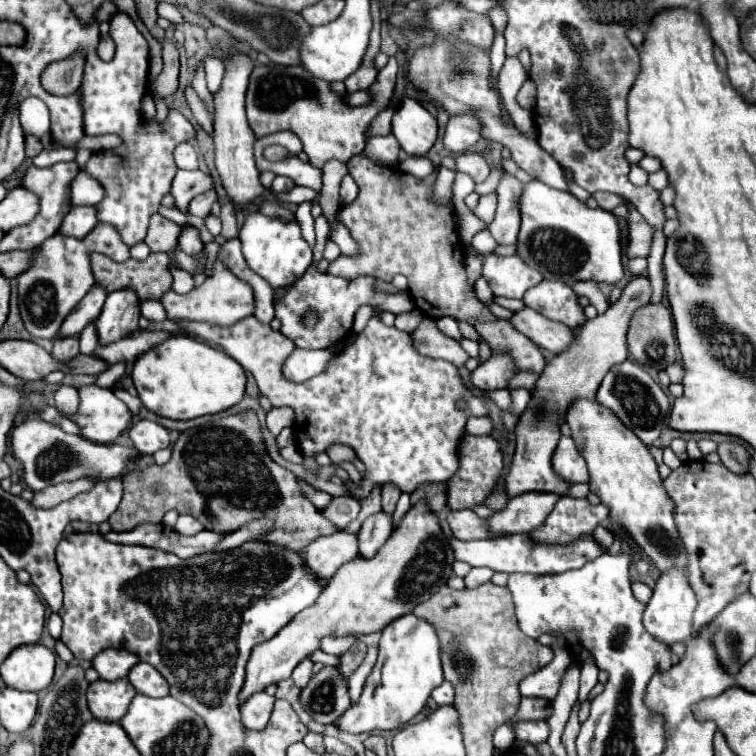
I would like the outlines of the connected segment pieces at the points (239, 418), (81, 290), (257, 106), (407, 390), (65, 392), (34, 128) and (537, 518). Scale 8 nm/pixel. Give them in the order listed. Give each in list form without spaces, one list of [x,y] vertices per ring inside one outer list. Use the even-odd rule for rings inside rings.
[[[253,412],[217,418],[205,426],[181,432],[173,444],[173,456],[165,466],[149,464],[125,476],[123,500],[107,522],[115,532],[133,530],[139,524],[161,522],[167,510],[191,514],[205,530],[219,534],[231,534],[257,518],[271,518],[273,526],[261,540],[271,546],[295,550],[297,554],[303,554],[315,538],[339,532],[303,496],[297,478],[267,456]]]
[[[99,222],[87,238],[67,238],[63,234],[53,234],[37,248],[31,266],[17,276],[19,290],[19,310],[25,324],[25,330],[35,338],[53,340],[61,328],[61,322],[67,314],[79,304],[79,300],[91,290],[93,274],[89,266],[89,252],[101,252],[111,256],[113,260],[127,260],[129,248],[119,238],[119,232],[105,222]],[[123,250],[123,252],[119,252]],[[125,254],[125,256],[123,256]]]
[[[391,56],[387,66],[377,74],[377,80],[371,84],[371,102],[365,106],[349,106],[343,98],[331,92],[329,82],[311,76],[301,66],[255,66],[249,90],[247,90],[247,120],[255,138],[263,138],[277,130],[295,132],[309,156],[309,162],[317,168],[323,168],[329,160],[347,162],[351,156],[361,154],[365,148],[365,132],[371,120],[383,112],[391,100],[395,78],[397,78],[397,58]]]
[[[373,308],[373,316],[371,316],[371,320],[367,322],[365,330],[357,336],[357,342],[355,342],[353,346],[345,348],[345,350],[341,352],[341,356],[339,356],[339,358],[337,358],[337,360],[335,360],[335,362],[333,362],[333,364],[331,364],[323,374],[319,374],[319,376],[315,376],[315,378],[311,378],[311,380],[307,380],[307,382],[303,382],[303,384],[291,384],[291,382],[287,382],[287,380],[281,376],[281,364],[283,364],[283,362],[285,362],[285,358],[295,350],[293,342],[291,342],[289,338],[285,338],[281,332],[271,330],[271,326],[269,326],[269,324],[259,322],[253,314],[251,314],[251,318],[243,318],[243,322],[235,322],[235,326],[215,326],[215,324],[205,324],[205,322],[191,322],[191,320],[175,320],[175,324],[177,324],[181,330],[185,330],[187,334],[195,334],[195,336],[199,336],[199,338],[207,340],[209,344],[223,348],[231,358],[235,358],[235,360],[237,360],[237,362],[239,362],[247,372],[251,372],[251,374],[255,376],[255,380],[257,380],[257,386],[259,386],[261,394],[265,394],[265,396],[269,398],[273,407],[288,406],[289,408],[293,408],[293,412],[295,412],[293,432],[295,432],[295,438],[297,438],[297,448],[299,448],[299,452],[303,454],[303,468],[305,468],[305,470],[309,470],[309,472],[317,472],[317,470],[319,470],[319,466],[317,466],[317,462],[315,462],[315,456],[317,456],[319,452],[327,452],[327,448],[329,448],[329,446],[333,446],[333,444],[345,444],[345,446],[351,446],[351,448],[357,452],[359,460],[361,460],[361,462],[365,462],[365,466],[367,466],[367,478],[375,478],[375,482],[371,482],[371,480],[363,478],[363,484],[353,484],[353,482],[349,482],[349,484],[347,484],[347,486],[349,486],[349,490],[351,490],[355,496],[365,498],[365,496],[369,496],[369,492],[371,492],[373,484],[387,484],[387,482],[389,482],[389,484],[395,484],[401,492],[411,494],[411,492],[415,492],[421,484],[447,482],[447,480],[455,474],[455,470],[457,470],[457,466],[459,466],[457,446],[459,446],[461,436],[465,434],[465,418],[463,418],[463,412],[467,412],[467,416],[487,416],[487,408],[483,406],[483,400],[481,400],[479,396],[473,396],[473,394],[463,386],[461,376],[459,376],[457,368],[455,368],[451,362],[445,362],[445,360],[431,360],[431,358],[421,356],[421,354],[415,350],[415,346],[413,346],[413,342],[411,342],[411,336],[409,336],[407,332],[401,332],[401,330],[397,330],[397,328],[389,328],[389,326],[385,326],[385,324],[379,320],[381,312],[383,312],[383,310],[375,310],[375,308]],[[463,398],[465,398],[465,408],[463,408],[463,410],[459,410],[459,408],[457,408],[457,402],[459,402],[459,400],[463,400]]]
[[[61,386],[57,392],[55,392],[55,408],[59,410],[61,416],[73,416],[75,410],[79,408],[79,394],[77,390],[69,388],[69,386]]]
[[[27,98],[21,104],[21,126],[25,134],[33,134],[35,138],[41,138],[45,132],[49,132],[49,108],[39,98]]]
[[[527,492],[515,496],[507,502],[503,510],[495,512],[485,520],[487,530],[491,530],[495,536],[531,532],[533,528],[543,524],[543,520],[553,510],[557,500],[559,500],[557,494],[545,494],[545,492]]]

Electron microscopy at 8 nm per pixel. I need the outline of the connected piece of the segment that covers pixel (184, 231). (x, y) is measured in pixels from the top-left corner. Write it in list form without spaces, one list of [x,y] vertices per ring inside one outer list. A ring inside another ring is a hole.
[[[181,226],[181,234],[179,234],[179,248],[193,256],[193,254],[199,254],[203,250],[203,242],[199,238],[199,230],[195,226]]]

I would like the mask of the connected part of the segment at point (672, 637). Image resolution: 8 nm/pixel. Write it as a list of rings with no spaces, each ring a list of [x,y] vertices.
[[[669,570],[665,574],[661,574],[661,578],[657,580],[657,586],[653,590],[653,598],[649,600],[645,614],[643,614],[643,624],[645,630],[659,642],[663,642],[665,646],[673,646],[675,642],[685,642],[691,638],[691,620],[693,620],[693,610],[697,606],[695,594],[689,586],[687,574],[683,574],[683,570]]]

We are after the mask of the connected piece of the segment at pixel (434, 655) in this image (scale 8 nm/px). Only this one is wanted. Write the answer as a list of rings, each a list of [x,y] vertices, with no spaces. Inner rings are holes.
[[[413,614],[395,618],[395,622],[391,622],[391,626],[387,626],[381,634],[377,666],[381,668],[379,670],[381,682],[375,684],[375,688],[379,686],[383,690],[385,706],[375,708],[379,712],[375,716],[371,716],[371,712],[365,712],[365,706],[351,706],[339,718],[341,730],[353,732],[353,734],[373,732],[373,730],[395,730],[401,724],[407,724],[411,718],[415,718],[423,710],[423,706],[427,704],[427,698],[431,696],[431,690],[443,682],[439,640],[437,640],[435,628],[431,628],[429,622]]]

